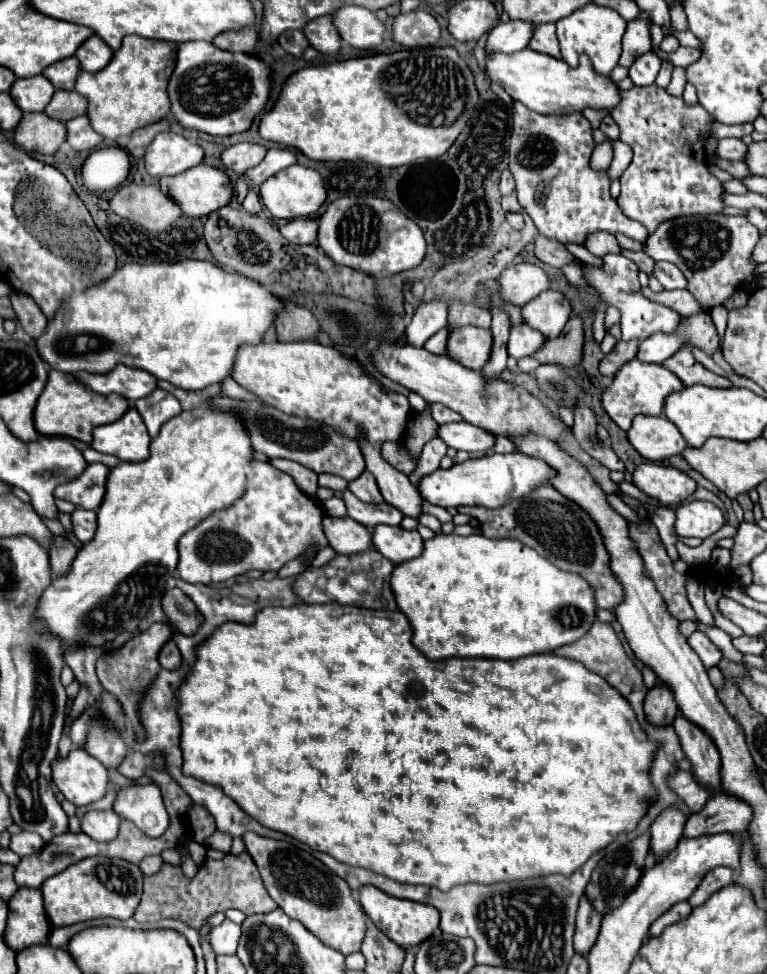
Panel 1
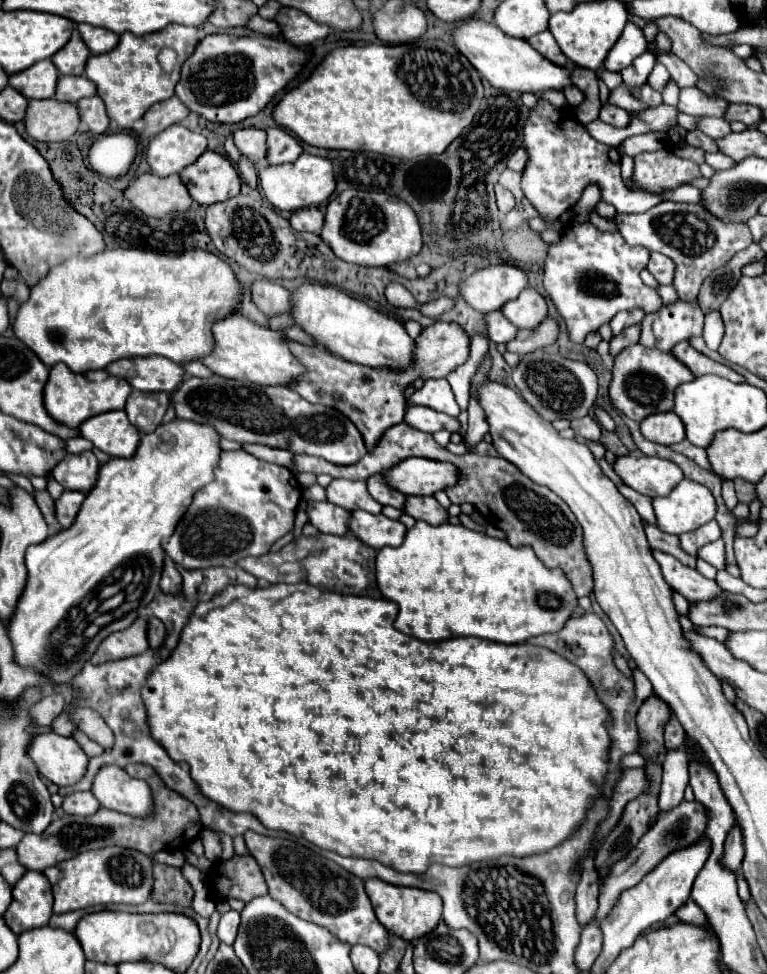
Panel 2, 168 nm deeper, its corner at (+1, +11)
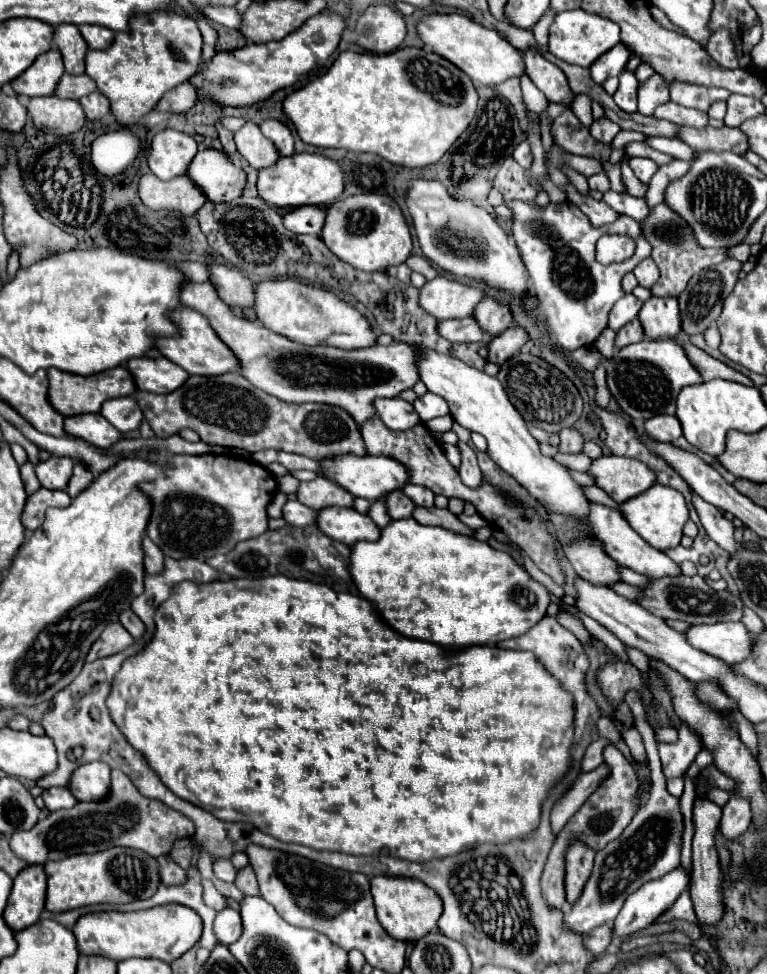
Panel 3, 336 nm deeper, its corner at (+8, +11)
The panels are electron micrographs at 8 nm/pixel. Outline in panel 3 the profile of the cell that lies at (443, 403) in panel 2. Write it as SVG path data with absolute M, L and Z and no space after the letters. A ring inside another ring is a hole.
M426 392L424 396L418 396L414 400L414 408L420 414L422 422L428 422L428 420L432 420L436 416L444 416L444 414L450 412L448 402L442 396L432 394L432 392Z

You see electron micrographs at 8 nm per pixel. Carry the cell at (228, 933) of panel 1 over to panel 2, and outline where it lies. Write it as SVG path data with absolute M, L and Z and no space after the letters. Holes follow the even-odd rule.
M229 910L221 916L221 922L219 922L219 928L217 928L217 936L221 942L225 944L233 944L235 942L235 936L237 936L237 928L239 928L239 912L235 910Z

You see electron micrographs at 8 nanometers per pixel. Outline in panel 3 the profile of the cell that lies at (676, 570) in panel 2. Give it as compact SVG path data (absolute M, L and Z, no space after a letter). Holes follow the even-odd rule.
M592 502L590 518L588 520L592 524L592 532L598 536L598 540L604 542L606 552L620 566L632 568L638 574L644 574L644 576L650 576L650 578L664 578L664 576L680 576L682 574L680 566L674 560L670 560L662 550L656 550L654 546L650 546L638 532L632 530L632 526L618 512L614 512L614 510L606 508L606 506L600 506L600 504L594 504Z

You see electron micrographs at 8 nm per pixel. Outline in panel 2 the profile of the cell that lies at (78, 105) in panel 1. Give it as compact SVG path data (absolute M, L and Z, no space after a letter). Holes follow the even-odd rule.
M61 76L57 82L55 98L61 102L79 102L81 98L95 96L95 84L85 76Z

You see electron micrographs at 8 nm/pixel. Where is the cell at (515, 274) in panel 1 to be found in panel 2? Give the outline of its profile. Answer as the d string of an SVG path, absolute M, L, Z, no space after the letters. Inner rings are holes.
M497 264L463 278L459 282L459 298L463 298L473 310L487 314L499 310L507 300L517 298L525 286L527 276L523 270Z

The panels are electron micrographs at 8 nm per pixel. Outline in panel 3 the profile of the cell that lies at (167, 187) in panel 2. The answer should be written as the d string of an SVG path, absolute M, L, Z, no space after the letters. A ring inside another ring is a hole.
M144 174L138 182L138 196L150 210L178 210L184 216L196 214L198 208L206 202L202 192L188 176L162 182L152 174Z

